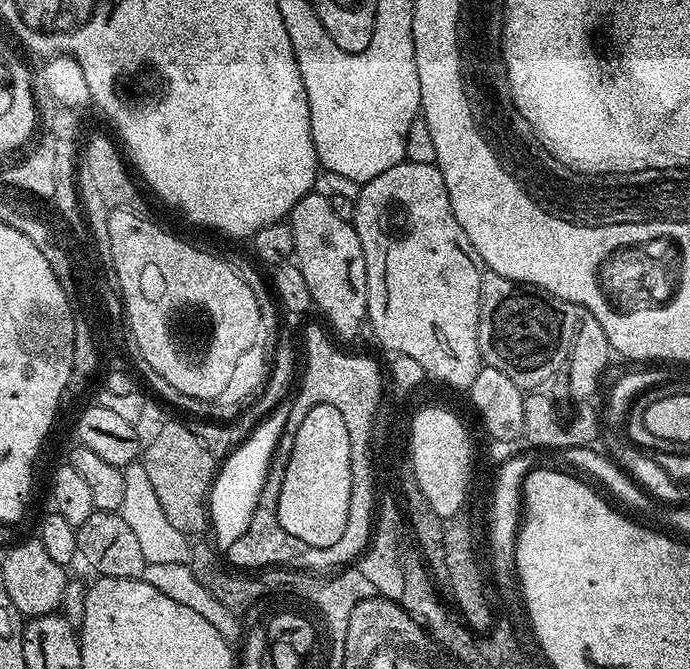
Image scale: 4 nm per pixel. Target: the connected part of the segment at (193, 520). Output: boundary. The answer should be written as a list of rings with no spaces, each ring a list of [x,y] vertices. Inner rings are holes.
[[[164,424],[156,432],[152,441],[147,441],[142,452],[142,463],[146,470],[146,478],[150,478],[150,486],[154,486],[154,494],[158,494],[158,503],[162,506],[162,514],[187,537],[198,537],[198,530],[204,527],[204,497],[212,490],[213,477],[217,469],[213,461],[209,460],[197,438],[194,438],[188,424]]]

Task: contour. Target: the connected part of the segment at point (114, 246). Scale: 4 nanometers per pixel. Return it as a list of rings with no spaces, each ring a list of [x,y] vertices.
[[[121,208],[111,209],[108,213],[108,226],[110,238],[110,253],[113,259],[113,273],[116,275],[116,288],[118,289],[119,297],[123,301],[123,312],[126,317],[126,328],[132,331],[130,340],[137,344],[138,350],[142,358],[150,364],[150,366],[165,379],[170,386],[174,386],[174,390],[183,395],[188,395],[190,398],[197,398],[198,396],[210,396],[220,392],[232,370],[236,360],[240,358],[240,352],[244,352],[250,342],[256,336],[256,326],[258,326],[258,316],[256,315],[256,304],[252,301],[252,294],[240,280],[236,280],[232,272],[225,268],[224,264],[217,263],[213,260],[213,251],[206,250],[203,252],[200,248],[195,248],[192,244],[187,244],[184,240],[179,240],[176,236],[171,236],[164,228],[159,228],[156,224],[151,224],[144,219],[139,213],[124,211]]]

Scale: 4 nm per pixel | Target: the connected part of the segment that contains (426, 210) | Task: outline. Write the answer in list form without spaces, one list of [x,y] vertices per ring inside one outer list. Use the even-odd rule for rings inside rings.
[[[405,159],[398,166],[390,166],[390,170],[378,174],[370,182],[366,182],[355,193],[356,215],[354,227],[358,234],[358,242],[362,242],[362,254],[366,258],[366,294],[368,295],[368,318],[367,323],[372,324],[372,332],[376,340],[384,348],[389,348],[389,353],[405,355],[418,362],[425,371],[427,377],[433,381],[441,380],[452,388],[471,389],[474,378],[478,378],[482,367],[480,351],[478,350],[478,310],[480,309],[480,277],[482,275],[481,265],[468,245],[466,234],[462,226],[458,226],[458,218],[454,218],[450,206],[450,194],[446,190],[446,182],[442,178],[440,169],[435,163],[423,165]]]

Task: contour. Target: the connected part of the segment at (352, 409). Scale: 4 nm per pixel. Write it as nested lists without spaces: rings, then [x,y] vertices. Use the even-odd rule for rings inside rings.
[[[308,328],[304,332],[304,348],[308,351],[308,361],[304,364],[304,377],[300,380],[300,389],[294,393],[293,410],[290,412],[286,428],[278,438],[279,452],[290,454],[294,446],[294,434],[300,425],[300,419],[314,406],[325,404],[334,406],[338,414],[342,414],[342,422],[346,422],[350,434],[350,460],[358,462],[352,468],[366,468],[368,460],[364,460],[364,448],[368,448],[368,420],[372,420],[372,404],[382,404],[380,394],[380,368],[368,356],[351,356],[348,352],[339,352],[324,337],[325,329]]]

